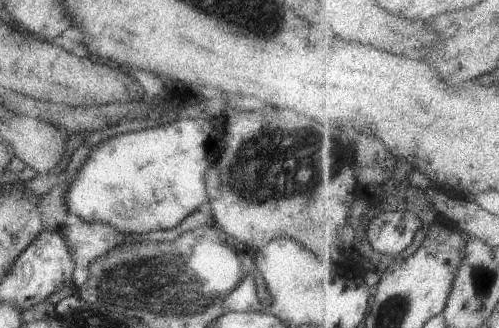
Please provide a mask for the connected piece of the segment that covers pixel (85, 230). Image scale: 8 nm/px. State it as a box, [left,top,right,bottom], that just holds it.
[63,222,124,288]

